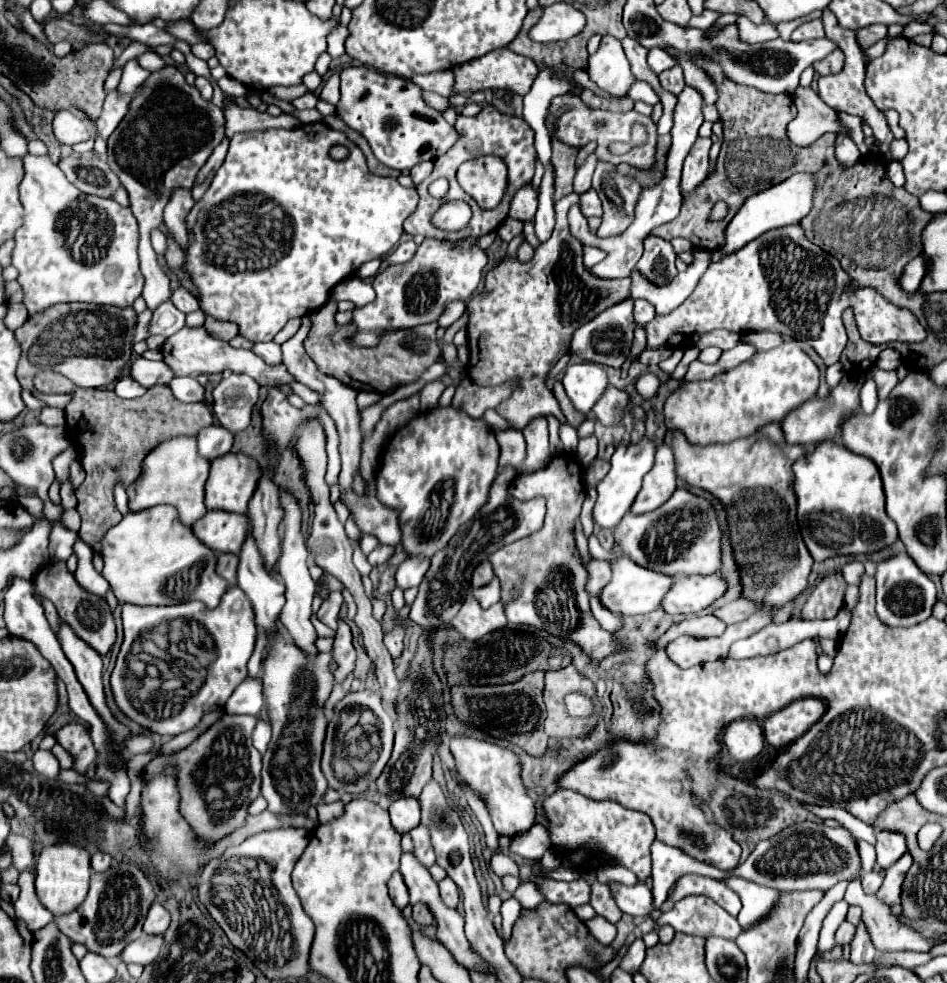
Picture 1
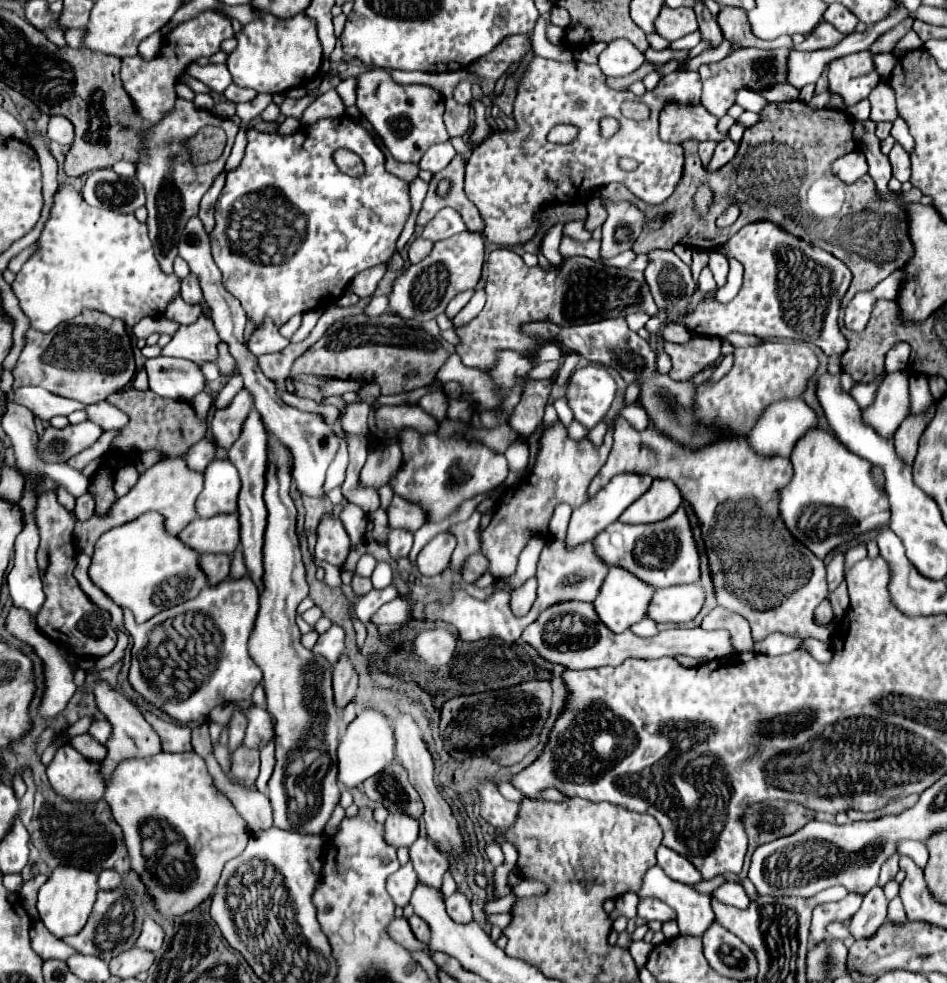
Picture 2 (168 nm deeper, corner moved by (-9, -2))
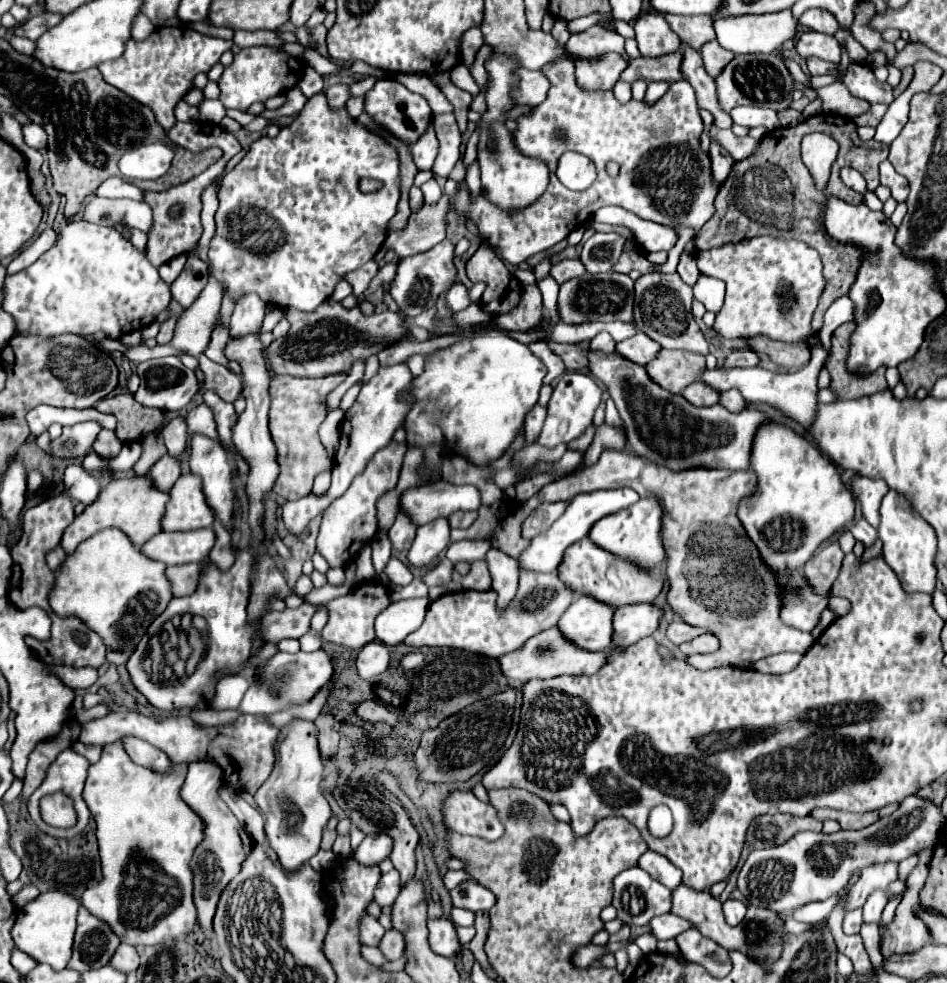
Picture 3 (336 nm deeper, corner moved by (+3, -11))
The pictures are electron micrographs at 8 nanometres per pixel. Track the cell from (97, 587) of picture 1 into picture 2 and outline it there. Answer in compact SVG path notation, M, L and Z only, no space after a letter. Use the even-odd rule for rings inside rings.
M246 576L246 578L240 578L240 580L224 580L224 582L220 582L218 586L212 586L212 588L202 590L202 594L200 594L198 598L180 604L180 606L182 606L182 614L188 612L190 618L198 618L198 624L196 624L196 626L200 626L198 630L202 630L202 622L206 624L206 646L208 646L210 640L216 638L216 636L212 634L212 632L214 632L212 622L214 622L214 626L222 632L222 640L226 642L226 654L218 654L218 664L216 664L214 674L210 674L210 678L208 678L206 682L202 682L200 688L198 688L200 680L194 680L194 668L190 670L190 666L196 664L194 658L204 656L204 648L200 648L202 644L198 644L196 656L190 656L190 658L184 656L184 660L180 660L178 664L174 662L174 668L176 668L176 672L178 672L178 676L172 678L174 688L182 688L182 692L194 692L194 690L196 690L196 692L194 692L188 700L184 700L184 702L178 702L178 700L174 700L174 702L164 700L158 692L150 690L148 682L142 678L140 660L138 660L140 652L146 648L150 630L154 630L154 626L162 624L162 622L168 620L168 618L172 620L172 618L176 616L176 608L164 610L162 614L156 614L154 618L150 618L150 620L144 622L144 624L136 624L136 622L134 622L134 616L130 614L130 610L126 608L123 609L124 626L126 626L128 634L132 636L132 640L134 640L134 648L132 648L132 666L130 666L130 676L128 676L132 688L134 688L146 702L156 704L160 710L164 710L168 716L172 716L172 718L178 720L180 724L196 722L196 720L208 716L216 706L222 706L222 704L226 704L226 702L248 700L248 698L252 696L254 686L256 686L256 684L260 682L260 678L262 678L262 670L258 670L258 664L250 658L250 652L248 652L248 640L250 640L252 630L254 630L254 622L256 622L258 606L260 606L260 604L258 604L258 598L260 598L260 596L258 596L256 586L254 586L252 580ZM192 612L194 612L194 614L192 614ZM198 612L200 612L200 614L198 614ZM202 614L204 614L204 616L202 616ZM206 616L208 616L208 618L206 618Z

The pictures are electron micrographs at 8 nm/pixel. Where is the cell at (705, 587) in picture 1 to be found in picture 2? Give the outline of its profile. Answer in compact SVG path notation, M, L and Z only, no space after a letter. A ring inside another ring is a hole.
M700 584L670 586L654 594L648 606L648 618L654 622L692 622L702 610L706 592Z

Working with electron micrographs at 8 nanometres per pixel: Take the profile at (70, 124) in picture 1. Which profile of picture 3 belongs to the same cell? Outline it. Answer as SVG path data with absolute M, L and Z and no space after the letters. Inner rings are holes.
M28 123L22 127L22 135L24 135L24 141L34 147L34 149L42 149L46 147L46 131L36 125L36 123Z

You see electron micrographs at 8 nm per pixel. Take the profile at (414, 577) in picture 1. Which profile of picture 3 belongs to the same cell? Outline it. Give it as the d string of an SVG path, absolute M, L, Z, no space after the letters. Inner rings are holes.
M434 519L422 527L418 527L416 539L408 551L408 559L412 565L428 565L438 557L440 551L444 551L450 543L450 527L448 519Z

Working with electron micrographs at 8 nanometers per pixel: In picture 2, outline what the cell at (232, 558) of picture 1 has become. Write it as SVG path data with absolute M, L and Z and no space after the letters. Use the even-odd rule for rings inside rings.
M204 554L202 556L202 570L206 572L208 580L214 582L214 586L230 576L230 564L232 556L222 556L222 554Z

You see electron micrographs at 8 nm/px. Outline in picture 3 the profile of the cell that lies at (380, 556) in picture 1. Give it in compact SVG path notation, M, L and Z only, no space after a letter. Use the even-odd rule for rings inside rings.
M400 511L400 513L396 515L396 521L394 521L394 525L390 527L388 535L390 535L390 541L392 541L392 547L394 547L394 549L398 549L398 551L408 551L408 549L412 547L414 535L416 535L416 525L410 523L410 517Z

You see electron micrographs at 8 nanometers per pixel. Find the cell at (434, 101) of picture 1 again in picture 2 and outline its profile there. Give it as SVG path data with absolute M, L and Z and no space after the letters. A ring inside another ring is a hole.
M446 100L444 124L446 124L450 136L460 136L460 134L468 132L468 128L470 128L470 108L460 106L454 100Z

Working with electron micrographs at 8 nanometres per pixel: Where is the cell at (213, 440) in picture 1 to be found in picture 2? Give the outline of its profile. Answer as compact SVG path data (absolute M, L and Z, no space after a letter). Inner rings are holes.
M204 438L204 440L200 440L200 442L196 442L188 452L186 452L186 462L188 462L188 466L192 468L192 470L196 470L196 472L204 472L206 470L206 466L214 460L214 456L216 456L216 442L214 440L208 440L208 438Z

